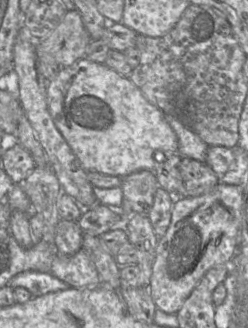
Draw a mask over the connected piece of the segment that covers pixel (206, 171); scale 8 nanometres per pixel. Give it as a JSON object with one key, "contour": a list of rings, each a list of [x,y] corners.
{"contour":[[[182,157],[179,169],[184,186],[184,194],[181,197],[207,194],[220,183],[220,177],[205,162]]]}

